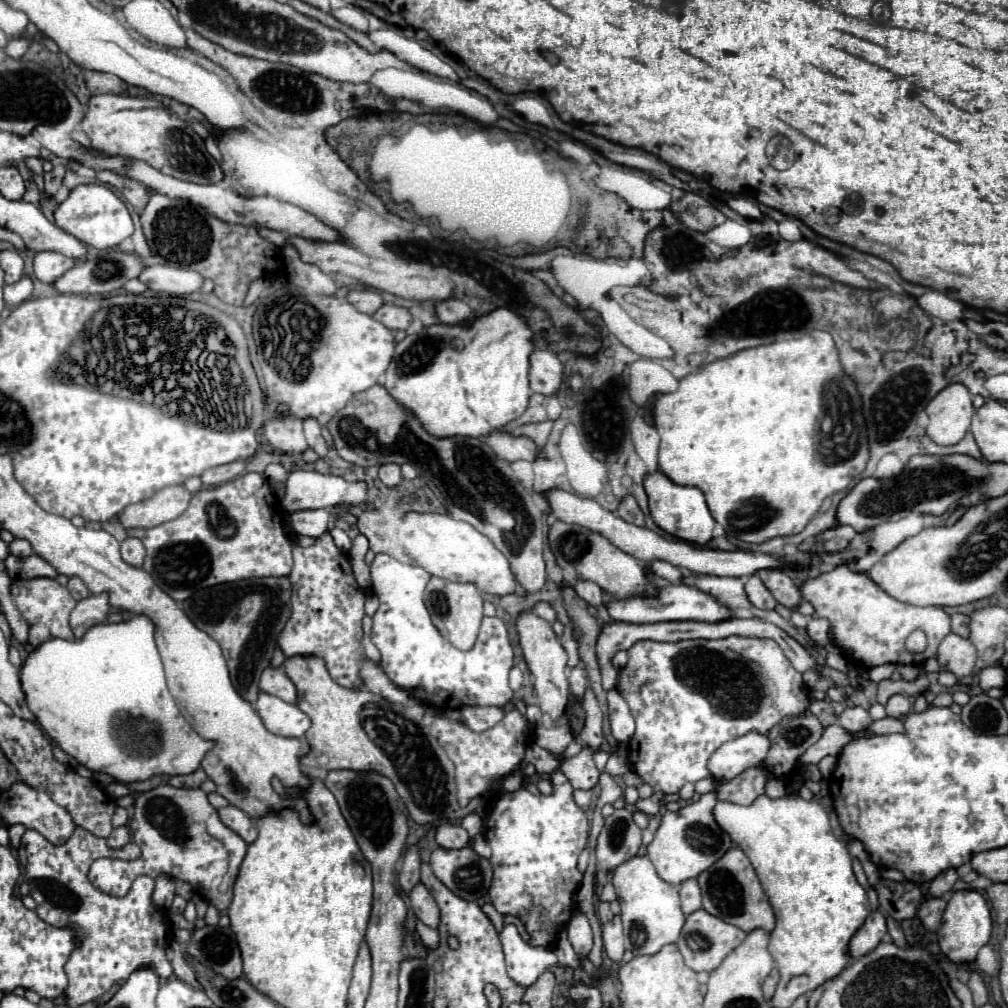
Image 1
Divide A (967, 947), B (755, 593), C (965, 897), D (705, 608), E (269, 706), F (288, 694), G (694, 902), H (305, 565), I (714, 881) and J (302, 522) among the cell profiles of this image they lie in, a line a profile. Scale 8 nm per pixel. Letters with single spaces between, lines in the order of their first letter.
A C
B
D
E
F
G
H
I
J

